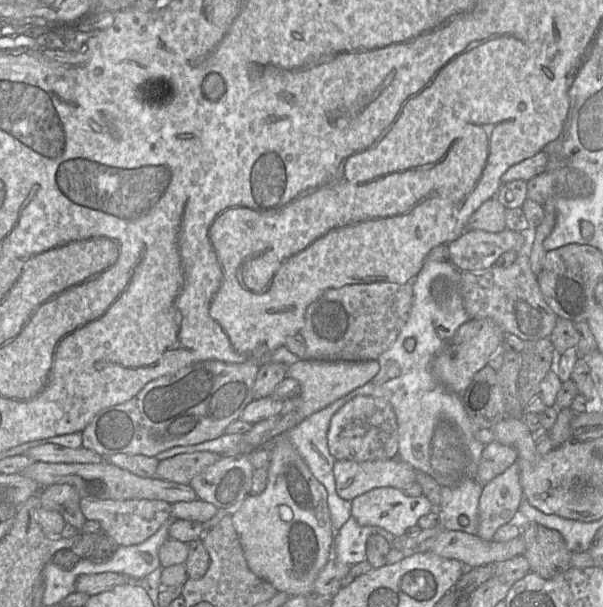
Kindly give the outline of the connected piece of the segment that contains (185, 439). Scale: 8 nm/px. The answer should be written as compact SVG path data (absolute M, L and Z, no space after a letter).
M205 360L205 361L193 362L173 374L169 374L169 375L165 375L153 379L149 381L142 388L142 390L129 401L125 403L109 406L107 408L100 410L94 416L92 421L82 431L82 447L92 450L103 457L108 457L112 454L142 454L147 457L155 457L157 454L176 446L194 445L194 444L215 439L221 436L222 434L224 434L226 427L231 422L238 419L242 411L245 409L245 407L254 400L252 388L259 366L260 363L256 363L253 361L247 361L243 363L226 363L217 360Z

